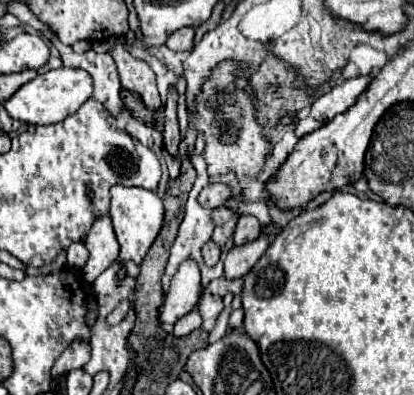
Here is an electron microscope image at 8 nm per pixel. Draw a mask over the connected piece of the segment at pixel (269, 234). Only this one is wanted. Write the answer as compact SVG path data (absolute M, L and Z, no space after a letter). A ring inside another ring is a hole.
M269 224L261 230L259 238L243 244L243 246L233 246L225 258L225 278L241 278L245 276L251 266L263 256L275 234L279 232L277 224Z

